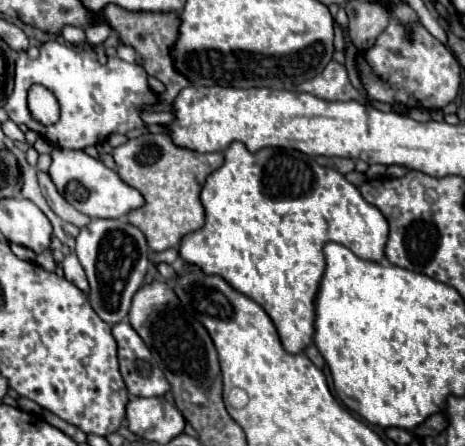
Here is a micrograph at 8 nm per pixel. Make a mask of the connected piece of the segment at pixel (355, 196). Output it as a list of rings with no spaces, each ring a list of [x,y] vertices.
[[[235,141],[223,155],[225,163],[207,175],[199,195],[205,209],[205,225],[181,239],[179,255],[185,263],[197,265],[205,275],[223,277],[235,291],[259,303],[277,327],[283,349],[301,353],[313,341],[315,293],[325,271],[323,245],[335,241],[353,249],[361,259],[381,261],[389,225],[381,211],[369,205],[359,189],[341,173],[317,165],[313,157],[301,151],[267,147],[251,153],[243,143]]]

